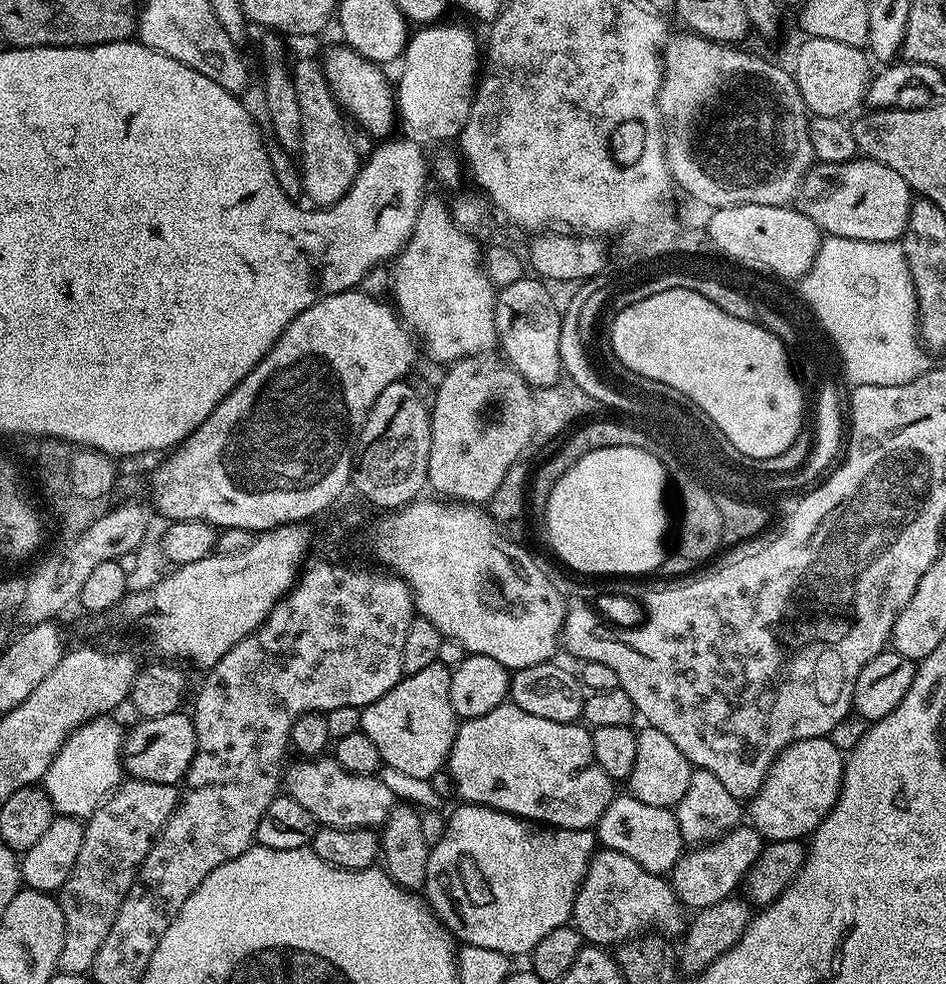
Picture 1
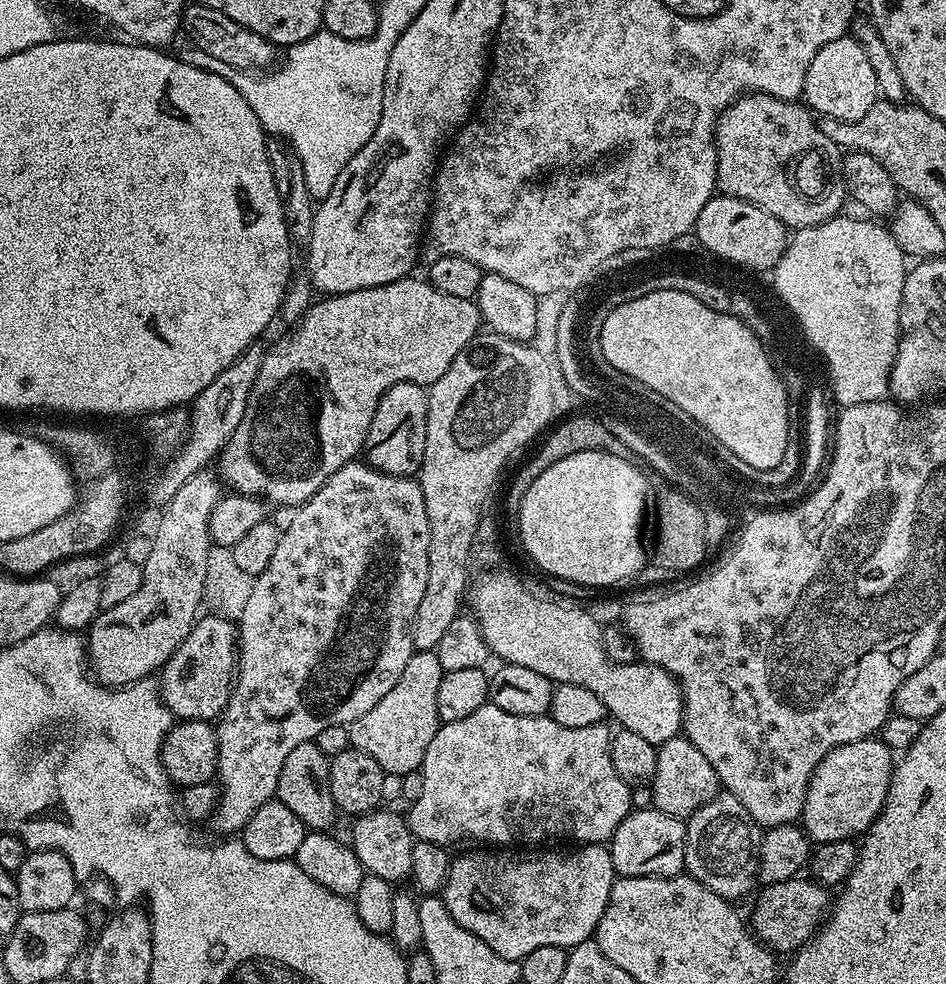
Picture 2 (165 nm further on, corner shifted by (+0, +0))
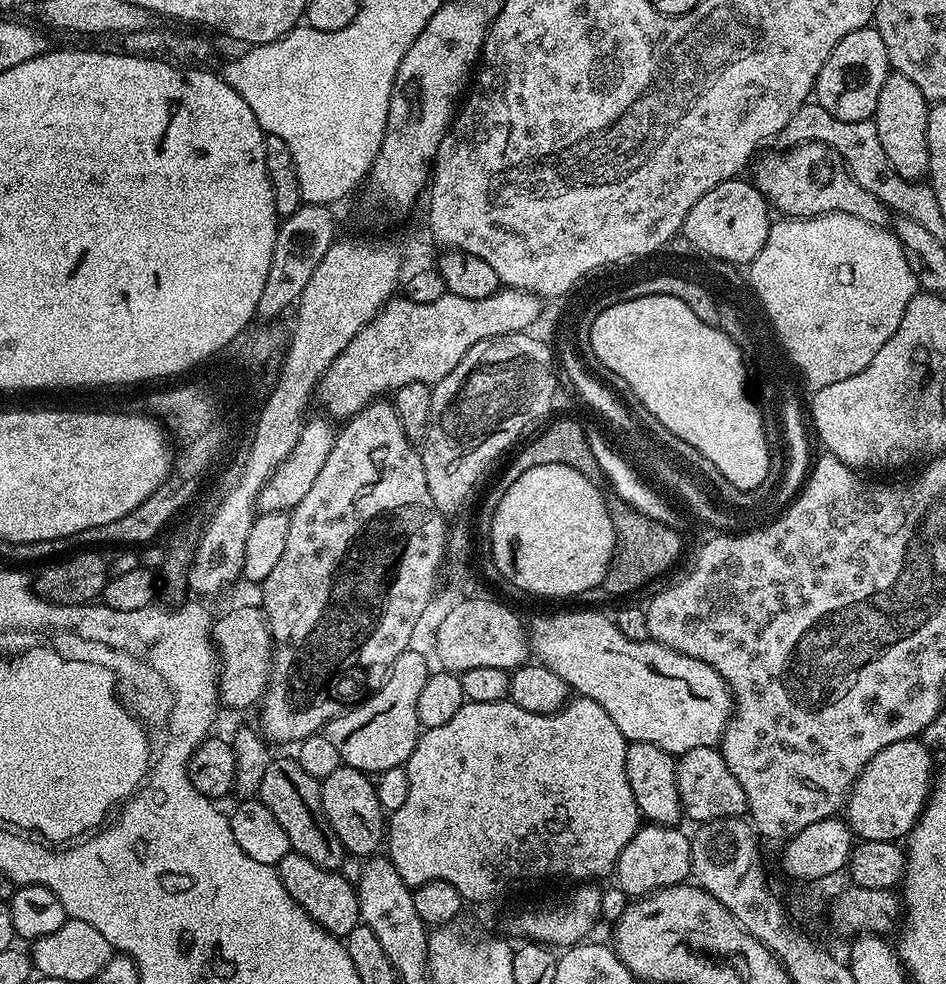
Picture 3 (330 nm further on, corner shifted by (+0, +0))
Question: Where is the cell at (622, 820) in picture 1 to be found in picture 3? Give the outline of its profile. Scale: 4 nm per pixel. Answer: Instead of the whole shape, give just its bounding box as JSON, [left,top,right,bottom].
[614,823,692,898]

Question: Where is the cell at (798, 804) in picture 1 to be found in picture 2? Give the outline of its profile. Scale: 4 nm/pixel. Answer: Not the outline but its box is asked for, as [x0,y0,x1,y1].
[799,738,894,845]

